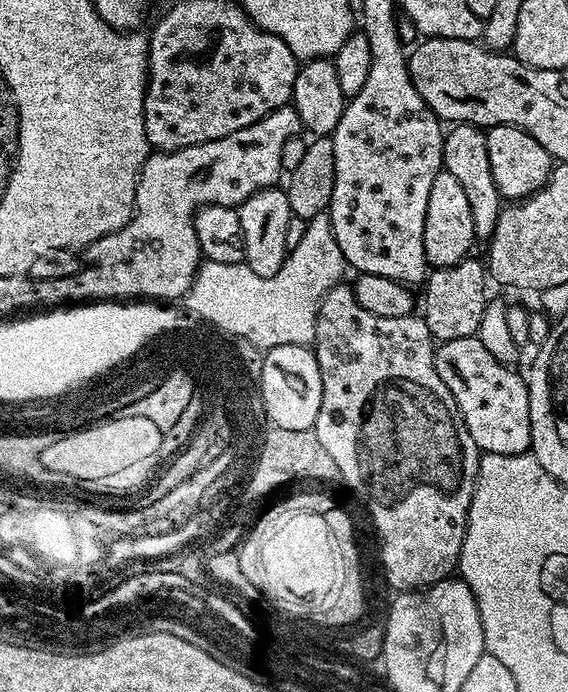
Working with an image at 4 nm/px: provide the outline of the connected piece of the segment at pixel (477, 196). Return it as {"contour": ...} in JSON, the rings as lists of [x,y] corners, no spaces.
{"contour":[[[456,124],[449,127],[444,138],[442,168],[454,174],[456,181],[462,186],[463,193],[466,194],[467,201],[470,202],[475,239],[487,242],[492,236],[494,226],[498,224],[502,197],[498,186],[494,186],[490,140],[485,129],[477,128],[475,124]]]}

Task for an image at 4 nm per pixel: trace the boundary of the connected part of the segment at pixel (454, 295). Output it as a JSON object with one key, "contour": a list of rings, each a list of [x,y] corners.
{"contour":[[[462,259],[446,268],[433,267],[422,285],[422,315],[433,341],[470,338],[476,335],[478,326],[482,326],[482,314],[490,299],[489,293],[484,293],[484,287],[490,284],[490,277],[485,261],[472,259]]]}

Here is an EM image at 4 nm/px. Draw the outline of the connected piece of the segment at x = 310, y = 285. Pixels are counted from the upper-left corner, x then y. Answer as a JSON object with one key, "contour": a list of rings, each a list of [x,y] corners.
{"contour":[[[327,214],[316,216],[307,221],[305,233],[298,244],[289,248],[288,257],[282,262],[278,274],[270,278],[262,278],[254,274],[247,264],[223,264],[205,259],[196,272],[194,282],[188,295],[183,297],[182,304],[193,317],[199,318],[205,325],[215,326],[230,336],[241,336],[255,344],[261,350],[269,350],[278,346],[291,344],[311,345],[316,338],[316,311],[320,300],[331,288],[345,279],[346,261],[338,246],[338,238],[334,238],[332,223]]]}

